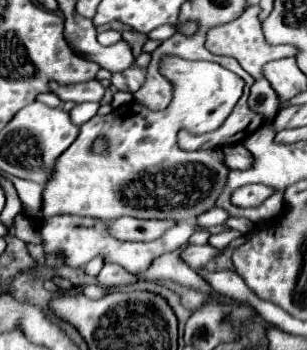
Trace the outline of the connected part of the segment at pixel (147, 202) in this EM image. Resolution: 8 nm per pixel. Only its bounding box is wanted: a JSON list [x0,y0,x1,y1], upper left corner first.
[41,103,229,221]

